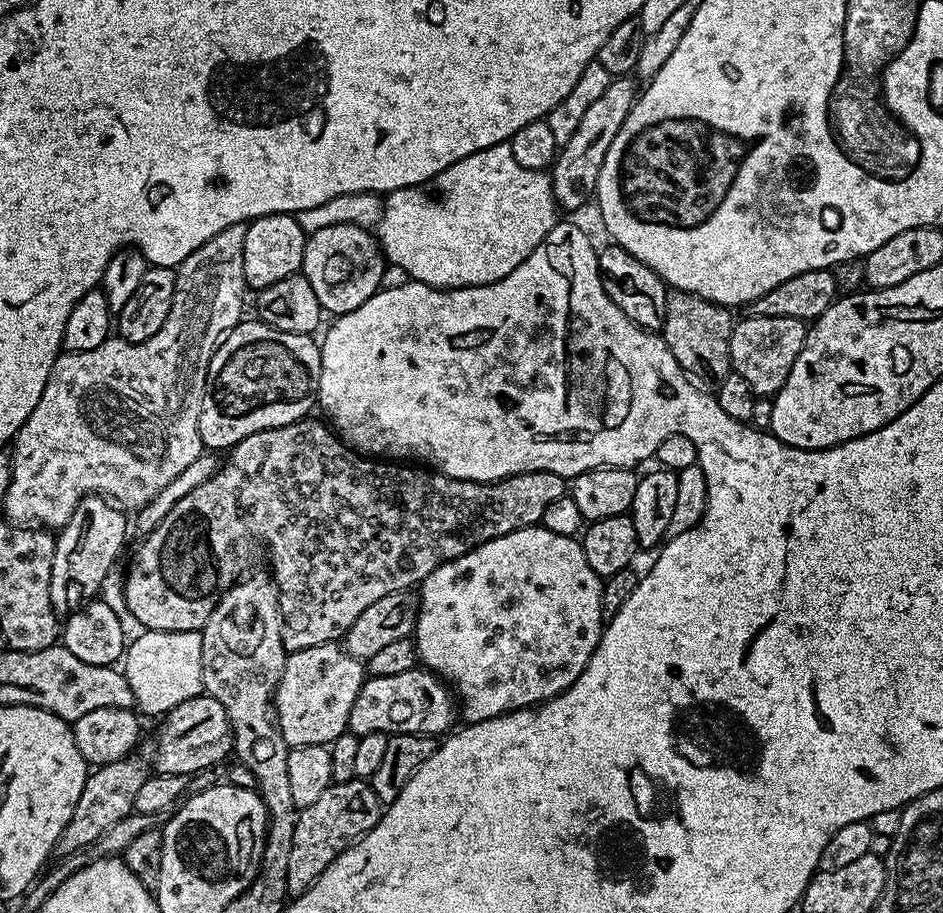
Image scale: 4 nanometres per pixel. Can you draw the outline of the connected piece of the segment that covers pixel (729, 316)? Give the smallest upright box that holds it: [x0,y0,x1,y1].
[662,291,734,382]

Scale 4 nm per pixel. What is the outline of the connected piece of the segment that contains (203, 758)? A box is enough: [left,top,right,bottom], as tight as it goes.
[150,694,232,778]

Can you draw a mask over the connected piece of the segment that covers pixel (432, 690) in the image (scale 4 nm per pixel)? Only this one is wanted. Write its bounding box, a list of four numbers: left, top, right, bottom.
[348,666,454,738]

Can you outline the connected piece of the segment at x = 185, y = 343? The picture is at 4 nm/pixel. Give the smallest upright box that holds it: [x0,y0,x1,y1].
[2,225,246,530]

